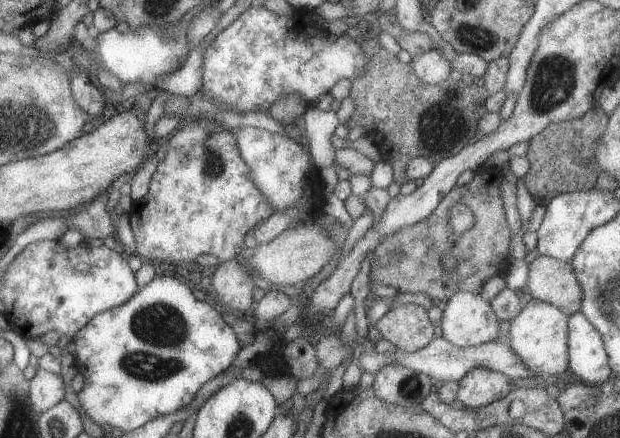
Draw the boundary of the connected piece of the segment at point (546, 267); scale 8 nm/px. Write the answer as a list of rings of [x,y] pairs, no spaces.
[[[538,255],[528,264],[524,288],[532,299],[554,305],[566,316],[580,310],[582,291],[569,262]]]

